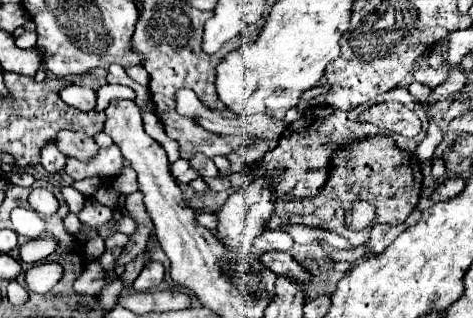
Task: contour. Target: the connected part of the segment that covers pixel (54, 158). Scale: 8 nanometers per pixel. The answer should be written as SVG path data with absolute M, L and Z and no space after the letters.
M47 144L41 152L41 166L47 172L63 172L65 168L65 156L57 150L55 144Z

